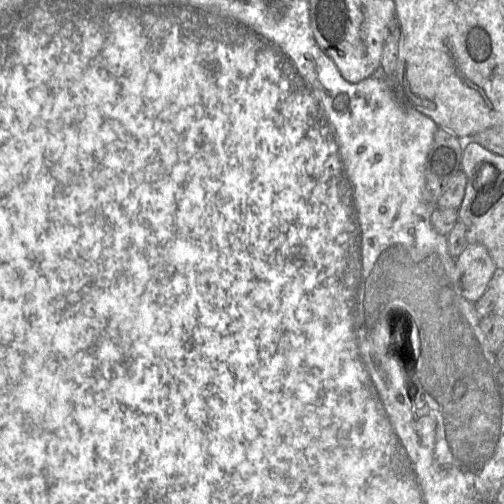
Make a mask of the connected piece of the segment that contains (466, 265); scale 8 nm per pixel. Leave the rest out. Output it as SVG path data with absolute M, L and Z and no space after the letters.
M468 243L455 259L461 295L476 303L489 286L496 266L487 251L479 243Z

